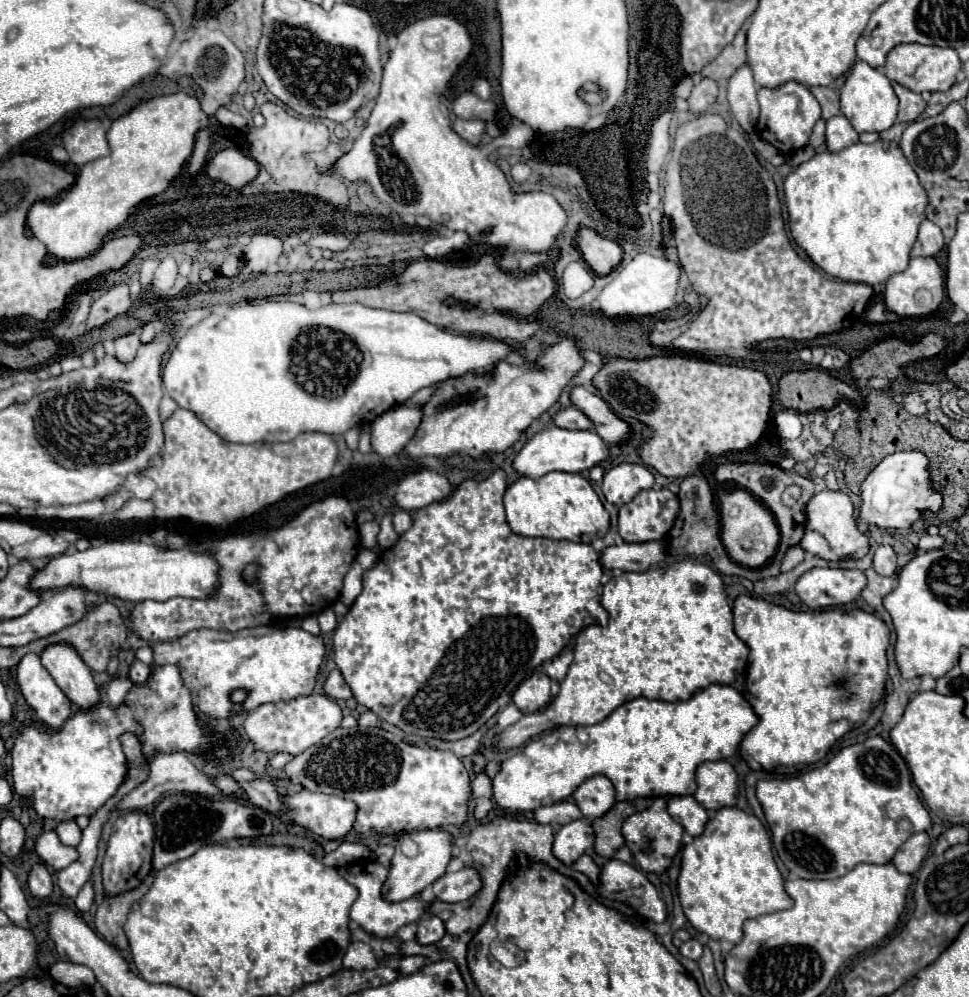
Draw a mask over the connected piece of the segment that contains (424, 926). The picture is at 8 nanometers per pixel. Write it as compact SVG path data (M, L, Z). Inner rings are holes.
M429 915L429 917L421 917L417 921L417 941L421 945L437 943L443 935L445 935L445 927L443 927L443 921L439 917Z

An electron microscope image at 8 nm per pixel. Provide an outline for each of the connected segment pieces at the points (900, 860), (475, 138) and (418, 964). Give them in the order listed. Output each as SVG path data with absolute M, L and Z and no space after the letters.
M915 833L913 837L909 837L897 849L897 853L895 853L893 861L891 861L895 865L895 869L901 871L901 873L915 873L921 867L925 855L929 853L927 843L929 843L929 835L927 833Z
M457 119L453 123L453 129L455 133L459 133L465 141L469 141L471 145L479 145L483 135L485 135L485 121L481 119L473 119L473 121L463 121L463 119Z
M403 957L399 963L399 973L409 975L409 973L415 973L417 969L421 969L423 965L425 965L425 957Z

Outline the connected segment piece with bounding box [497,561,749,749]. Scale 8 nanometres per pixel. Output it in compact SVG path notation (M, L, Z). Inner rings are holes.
M679 561L669 567L655 567L643 573L621 573L613 577L601 595L601 605L609 613L607 627L583 629L575 639L573 663L561 681L559 695L539 713L523 715L515 725L497 735L503 749L515 749L543 731L569 725L595 725L605 721L617 707L635 699L687 701L697 691L713 683L731 683L747 667L747 645L733 631L733 613L725 601L721 577L705 563Z

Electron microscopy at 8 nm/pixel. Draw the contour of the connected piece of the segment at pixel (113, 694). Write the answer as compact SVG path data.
M115 677L111 679L107 687L107 701L111 707L119 707L125 701L127 691L131 689L131 681L127 677Z

